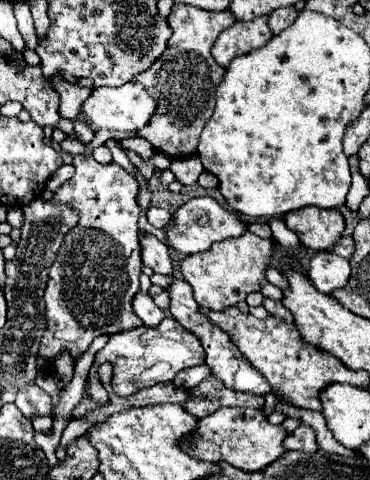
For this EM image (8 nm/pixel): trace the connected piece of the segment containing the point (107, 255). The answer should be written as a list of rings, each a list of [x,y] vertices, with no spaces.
[[[76,155],[74,157],[76,175],[66,181],[54,195],[52,201],[56,203],[68,203],[74,209],[80,211],[80,225],[64,237],[64,245],[60,247],[60,253],[56,255],[56,261],[50,269],[48,287],[44,293],[46,301],[46,333],[40,343],[40,357],[46,359],[46,363],[52,363],[60,353],[68,351],[74,359],[78,359],[82,353],[88,351],[90,343],[98,335],[112,335],[120,331],[128,331],[134,327],[144,325],[134,309],[132,309],[132,297],[138,293],[140,283],[140,229],[138,229],[138,205],[136,205],[136,193],[138,183],[136,179],[126,173],[120,165],[100,165],[94,161],[92,155]]]

